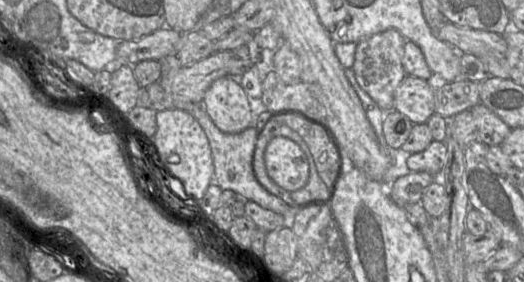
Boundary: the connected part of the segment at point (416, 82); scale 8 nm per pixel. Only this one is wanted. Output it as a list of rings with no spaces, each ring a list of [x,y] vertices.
[[[406,75],[394,92],[394,109],[406,115],[413,124],[426,123],[435,113],[434,88],[422,78]]]

